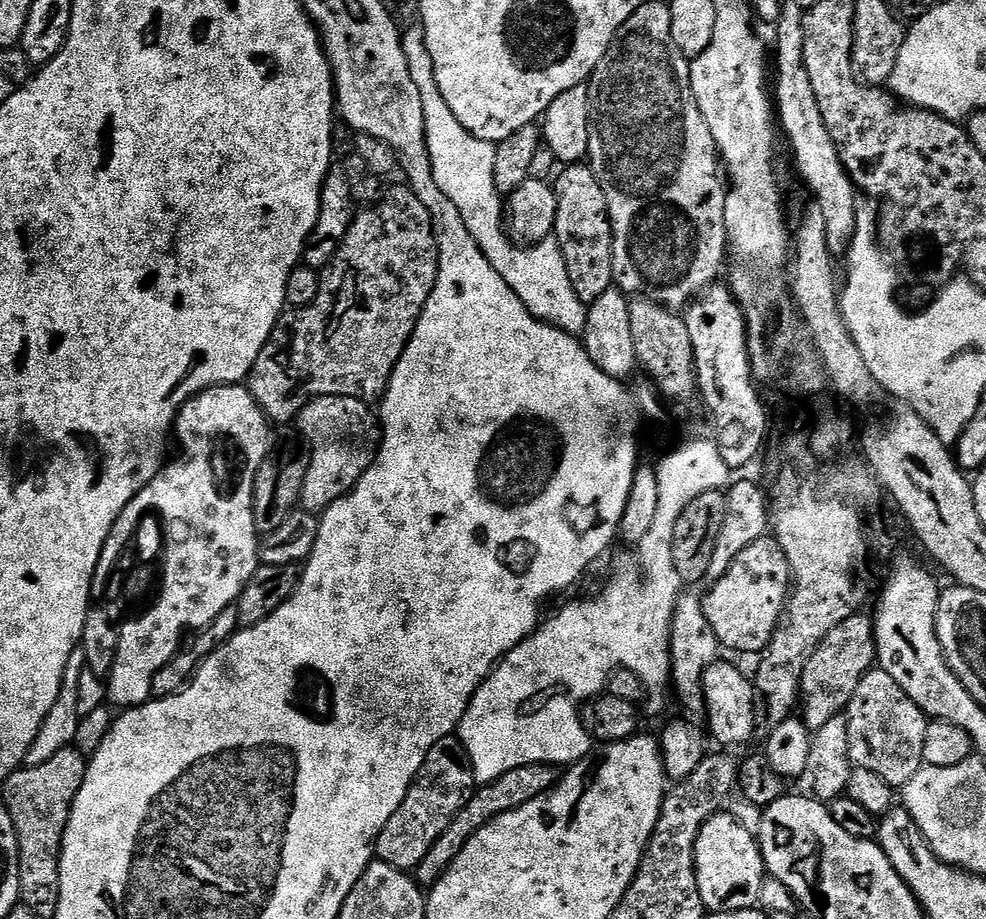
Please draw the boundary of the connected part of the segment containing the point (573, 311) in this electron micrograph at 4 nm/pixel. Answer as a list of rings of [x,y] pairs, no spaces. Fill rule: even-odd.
[[[415,26],[403,33],[404,53],[410,66],[410,78],[414,78],[414,86],[422,96],[422,118],[426,146],[432,163],[432,173],[438,186],[454,206],[458,206],[458,214],[466,222],[466,230],[478,242],[482,254],[502,274],[502,278],[518,294],[518,298],[530,310],[530,314],[553,324],[571,336],[579,337],[586,326],[588,305],[574,294],[574,285],[570,282],[570,274],[566,271],[566,258],[562,258],[562,246],[558,246],[555,235],[544,240],[529,243],[524,248],[516,248],[517,241],[510,235],[506,227],[506,204],[502,193],[494,186],[494,154],[496,145],[482,138],[474,138],[458,118],[454,118],[454,110],[446,106],[446,98],[442,98],[442,90],[438,88],[438,78],[434,72],[434,62],[430,58],[430,50],[426,48],[424,29]]]

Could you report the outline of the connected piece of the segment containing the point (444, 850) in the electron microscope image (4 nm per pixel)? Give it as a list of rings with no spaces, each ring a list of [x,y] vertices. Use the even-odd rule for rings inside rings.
[[[531,764],[530,766],[518,766],[518,770],[510,770],[508,773],[502,774],[502,778],[491,780],[489,784],[479,785],[472,793],[470,802],[466,802],[466,806],[462,806],[462,810],[456,815],[454,822],[450,822],[450,826],[446,826],[442,838],[438,838],[438,842],[434,842],[434,846],[430,846],[426,858],[422,858],[422,862],[414,870],[415,881],[422,889],[431,889],[437,878],[450,866],[450,862],[454,862],[454,858],[458,858],[462,846],[466,846],[466,842],[470,842],[470,838],[474,834],[478,834],[478,830],[482,830],[482,826],[486,826],[494,818],[538,798],[538,794],[554,787],[557,779],[558,772],[553,765]]]

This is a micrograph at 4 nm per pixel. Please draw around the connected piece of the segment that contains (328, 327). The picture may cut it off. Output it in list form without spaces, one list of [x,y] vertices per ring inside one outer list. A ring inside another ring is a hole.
[[[407,186],[392,188],[388,193],[381,195],[376,203],[371,206],[364,206],[352,217],[350,230],[346,230],[346,238],[342,238],[342,246],[338,246],[338,254],[320,272],[320,289],[318,298],[305,308],[293,308],[285,311],[280,317],[280,321],[274,326],[266,346],[262,346],[262,354],[258,354],[258,362],[254,362],[252,373],[248,375],[246,386],[254,394],[254,398],[259,402],[260,408],[264,411],[269,421],[280,424],[288,424],[297,419],[301,410],[308,405],[309,400],[314,400],[318,396],[349,396],[358,398],[365,402],[376,402],[388,391],[388,383],[410,342],[410,338],[416,329],[418,318],[430,298],[430,294],[436,285],[438,278],[438,242],[434,234],[434,226],[426,206],[418,202],[418,198],[413,194],[412,189]]]

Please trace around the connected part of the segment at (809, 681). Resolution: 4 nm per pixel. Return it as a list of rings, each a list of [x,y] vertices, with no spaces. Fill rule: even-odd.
[[[857,614],[846,618],[816,647],[814,654],[806,662],[806,670],[800,675],[800,699],[802,701],[802,719],[804,725],[815,730],[826,726],[830,718],[841,715],[854,698],[858,682],[871,672],[876,659],[876,629],[873,621]]]

